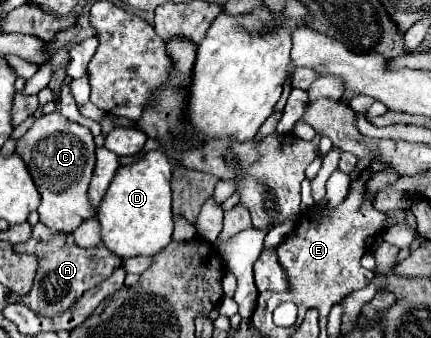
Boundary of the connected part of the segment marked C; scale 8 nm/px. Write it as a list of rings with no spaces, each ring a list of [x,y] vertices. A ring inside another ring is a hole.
[[[58,112],[44,114],[36,118],[30,130],[16,142],[16,154],[26,162],[26,168],[42,196],[38,214],[44,226],[56,232],[74,232],[84,220],[94,216],[86,192],[94,174],[96,144],[88,128],[66,120]]]

